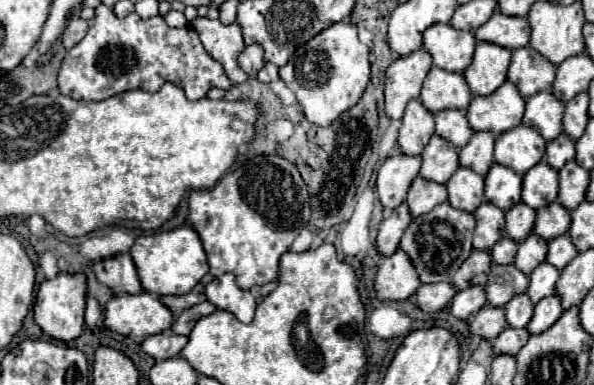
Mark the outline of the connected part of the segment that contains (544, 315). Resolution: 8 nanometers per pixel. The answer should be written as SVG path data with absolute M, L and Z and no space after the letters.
M547 296L543 298L537 306L535 306L535 312L533 312L533 318L529 320L527 324L527 330L529 334L541 334L545 332L549 326L553 326L559 316L561 316L563 308L559 308L559 296Z

